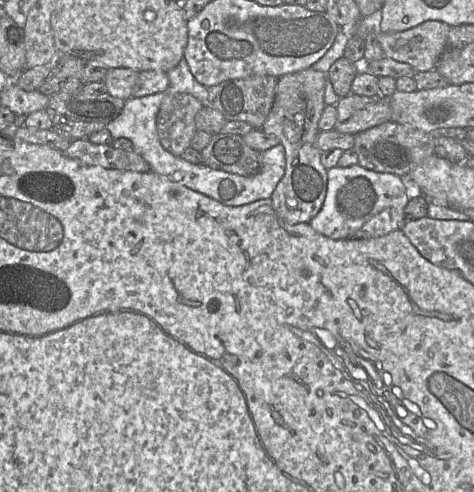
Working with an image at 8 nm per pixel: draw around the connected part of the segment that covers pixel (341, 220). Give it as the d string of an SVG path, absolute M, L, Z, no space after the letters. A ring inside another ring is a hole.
M359 164L327 170L325 201L319 213L309 222L318 233L334 239L371 239L401 229L404 209L411 197L411 186L405 178L391 173L368 170Z

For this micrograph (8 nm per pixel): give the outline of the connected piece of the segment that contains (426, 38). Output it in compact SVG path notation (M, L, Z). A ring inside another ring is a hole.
M429 20L401 32L376 32L384 55L409 64L416 72L435 69L447 41L450 26L441 21Z

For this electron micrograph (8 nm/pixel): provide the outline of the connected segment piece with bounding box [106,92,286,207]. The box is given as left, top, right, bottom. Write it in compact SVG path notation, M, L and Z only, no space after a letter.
M155 93L144 97L131 97L126 100L122 113L106 125L116 140L127 138L133 144L133 151L142 156L150 165L150 171L178 182L189 189L210 197L226 206L242 206L252 202L270 199L285 174L285 148L278 144L262 153L263 167L260 173L252 177L243 177L221 170L214 170L204 164L193 164L180 156L174 156L161 144L156 127L156 118L164 93Z

